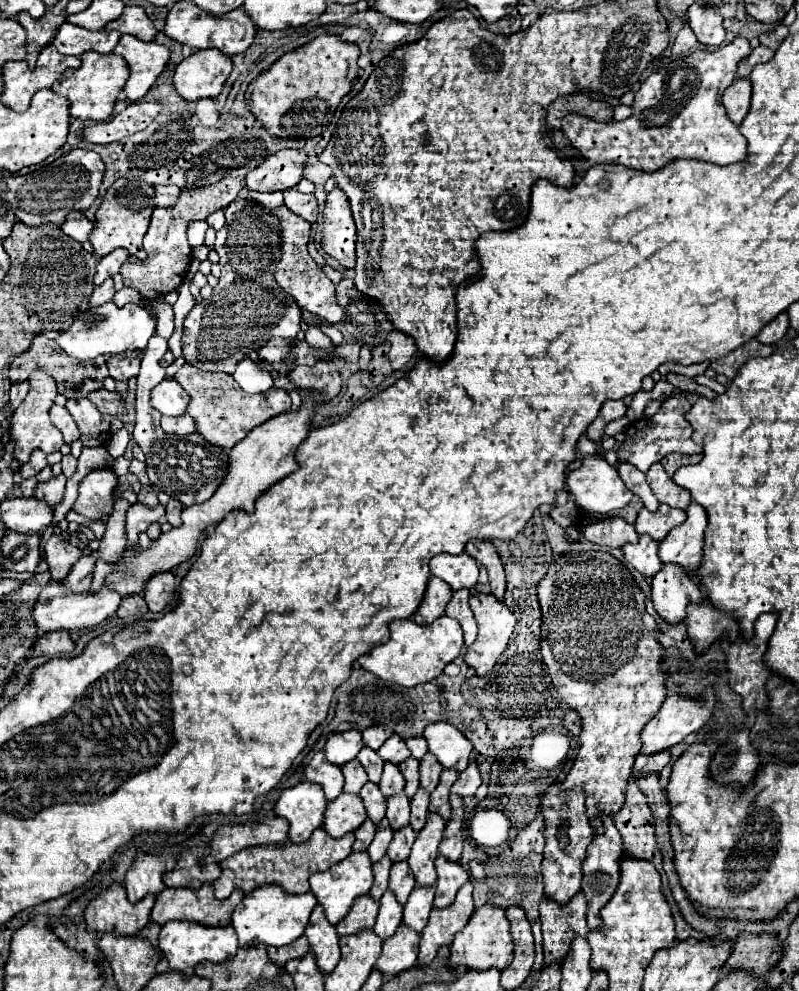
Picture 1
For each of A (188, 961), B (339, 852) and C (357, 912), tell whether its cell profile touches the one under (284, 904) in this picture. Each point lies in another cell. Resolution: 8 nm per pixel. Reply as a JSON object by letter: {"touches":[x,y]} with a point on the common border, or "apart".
{"A":{"touches":[236,935]},"B":{"touches":[278,886]},"C":"apart"}

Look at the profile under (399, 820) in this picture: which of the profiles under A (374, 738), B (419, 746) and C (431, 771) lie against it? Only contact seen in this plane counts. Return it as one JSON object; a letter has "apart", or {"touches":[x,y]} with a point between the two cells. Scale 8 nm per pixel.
{"A":"apart","B":"apart","C":"apart"}

